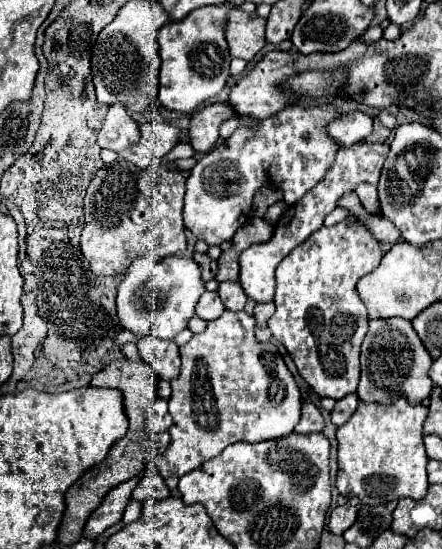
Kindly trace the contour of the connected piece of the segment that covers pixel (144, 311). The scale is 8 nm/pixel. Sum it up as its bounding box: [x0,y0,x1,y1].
[118,256,206,340]

